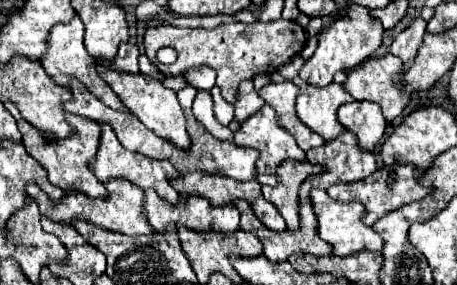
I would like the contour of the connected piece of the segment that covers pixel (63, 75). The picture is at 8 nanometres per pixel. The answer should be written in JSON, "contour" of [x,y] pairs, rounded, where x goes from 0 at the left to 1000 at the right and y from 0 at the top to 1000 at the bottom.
{"contour":[[[164,56],[151,84],[129,84],[120,91],[120,105],[112,105],[112,133],[107,133],[107,175],[103,175],[103,204],[94,204],[90,232],[98,239],[98,253],[107,260],[107,274],[116,274],[116,288],[125,288],[129,302],[155,309],[155,281],[173,281],[199,330],[208,330],[221,358],[230,358],[239,379],[274,393],[278,372],[269,372],[269,358],[260,351],[260,337],[221,281],[221,267],[212,260],[208,239],[208,211],[190,189],[186,161],[182,161],[182,77],[173,70],[173,56]]]}

